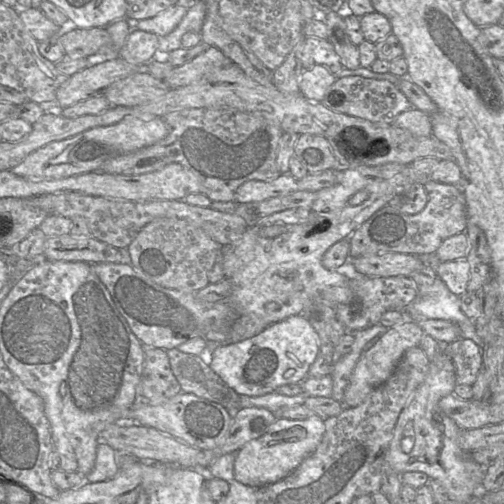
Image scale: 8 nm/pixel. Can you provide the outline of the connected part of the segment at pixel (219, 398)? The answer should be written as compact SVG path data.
M172 348L166 351L173 375L185 393L221 404L232 415L240 408L240 396L198 355Z

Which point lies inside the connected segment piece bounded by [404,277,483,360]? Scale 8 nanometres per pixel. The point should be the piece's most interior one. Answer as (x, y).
(440, 303)

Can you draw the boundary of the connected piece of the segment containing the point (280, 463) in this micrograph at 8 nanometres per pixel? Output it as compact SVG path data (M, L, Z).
M320 416L304 420L278 417L266 432L240 448L235 454L234 477L244 485L259 488L275 483L293 472L320 444L325 432L325 421Z

